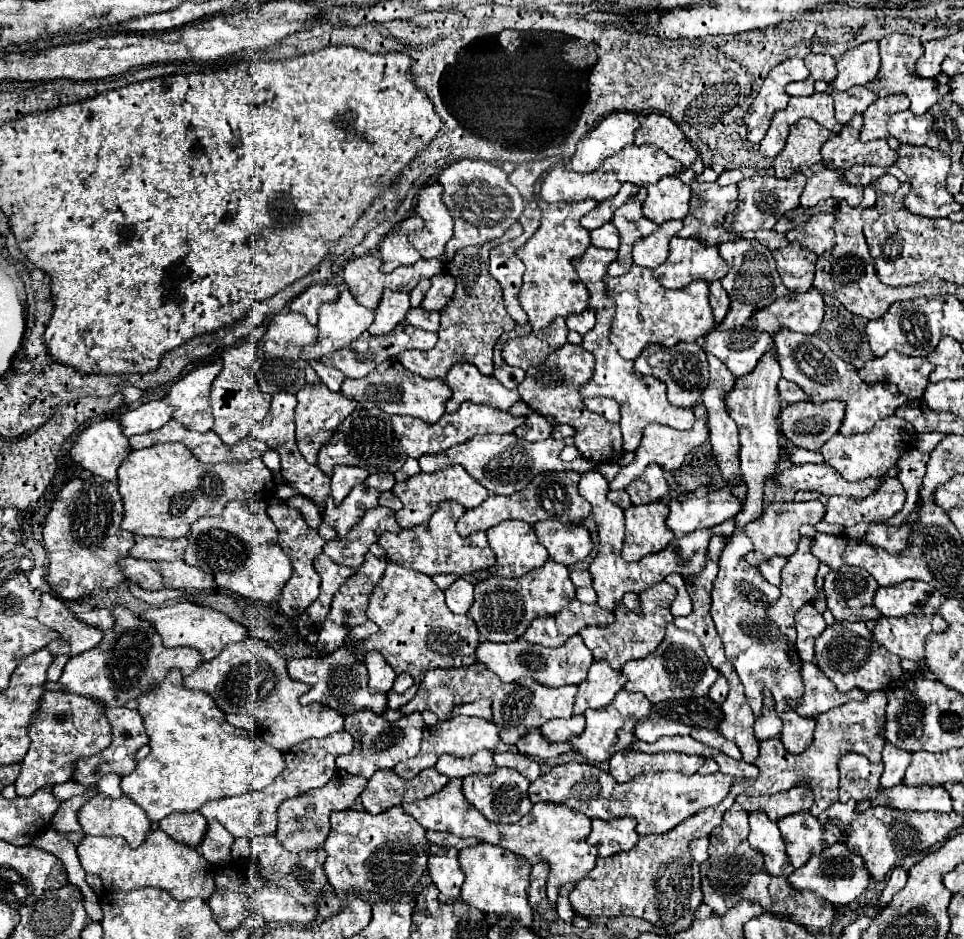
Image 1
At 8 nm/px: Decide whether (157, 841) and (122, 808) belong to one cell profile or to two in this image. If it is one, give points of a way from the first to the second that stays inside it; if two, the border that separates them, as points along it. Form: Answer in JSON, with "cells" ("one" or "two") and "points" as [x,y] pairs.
{"cells":"two","points":[[84,834],[105,837],[121,836],[126,840],[130,848],[136,849],[144,843],[146,836],[149,835],[153,826]]}

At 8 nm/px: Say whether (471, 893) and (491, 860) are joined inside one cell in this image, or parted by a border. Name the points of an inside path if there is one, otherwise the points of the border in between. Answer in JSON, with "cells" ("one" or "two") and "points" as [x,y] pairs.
{"cells":"one","points":[[478,876]]}

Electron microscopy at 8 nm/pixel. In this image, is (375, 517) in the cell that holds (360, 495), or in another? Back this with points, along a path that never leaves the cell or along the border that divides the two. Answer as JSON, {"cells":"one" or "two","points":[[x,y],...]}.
{"cells":"two","points":[[338,538],[344,538],[350,531],[350,528],[364,516],[366,510],[379,505]]}

